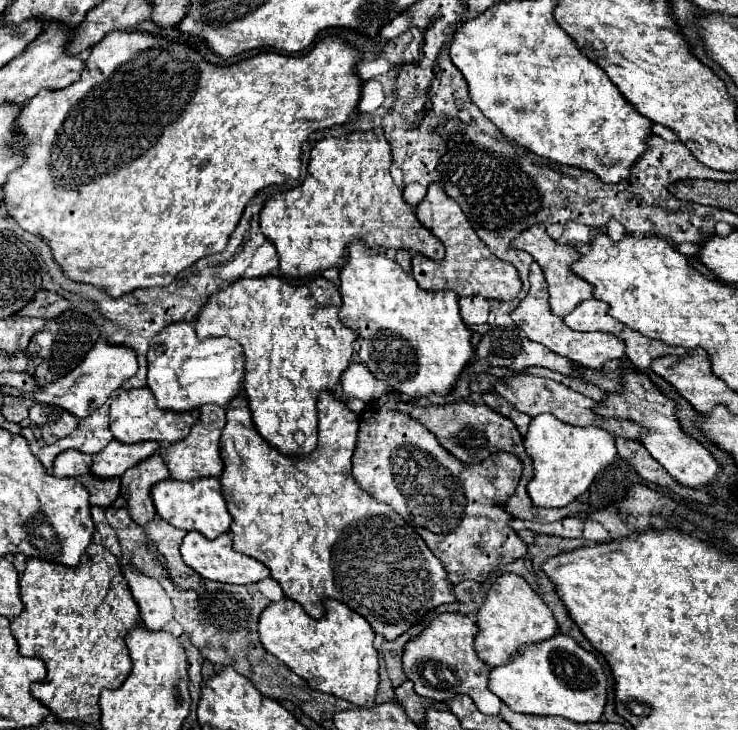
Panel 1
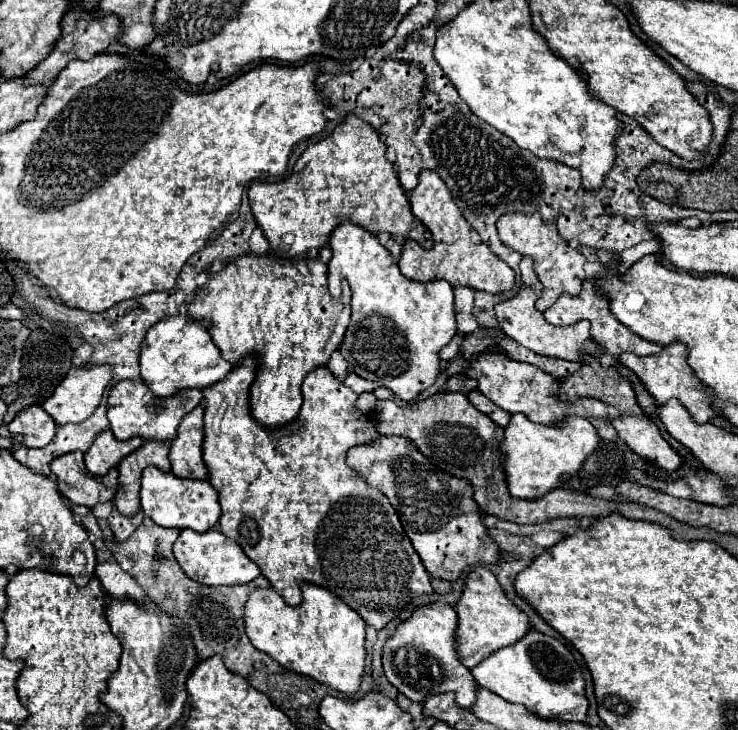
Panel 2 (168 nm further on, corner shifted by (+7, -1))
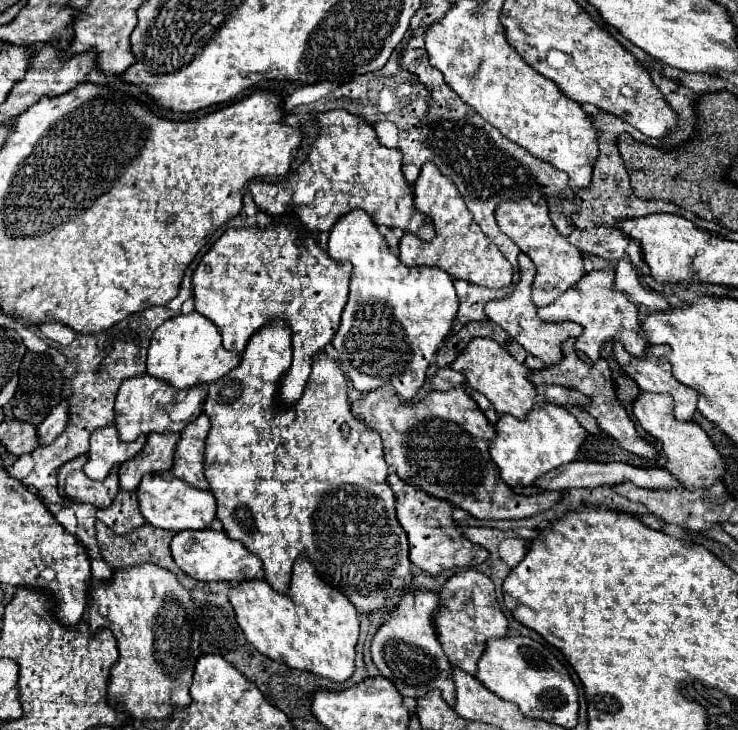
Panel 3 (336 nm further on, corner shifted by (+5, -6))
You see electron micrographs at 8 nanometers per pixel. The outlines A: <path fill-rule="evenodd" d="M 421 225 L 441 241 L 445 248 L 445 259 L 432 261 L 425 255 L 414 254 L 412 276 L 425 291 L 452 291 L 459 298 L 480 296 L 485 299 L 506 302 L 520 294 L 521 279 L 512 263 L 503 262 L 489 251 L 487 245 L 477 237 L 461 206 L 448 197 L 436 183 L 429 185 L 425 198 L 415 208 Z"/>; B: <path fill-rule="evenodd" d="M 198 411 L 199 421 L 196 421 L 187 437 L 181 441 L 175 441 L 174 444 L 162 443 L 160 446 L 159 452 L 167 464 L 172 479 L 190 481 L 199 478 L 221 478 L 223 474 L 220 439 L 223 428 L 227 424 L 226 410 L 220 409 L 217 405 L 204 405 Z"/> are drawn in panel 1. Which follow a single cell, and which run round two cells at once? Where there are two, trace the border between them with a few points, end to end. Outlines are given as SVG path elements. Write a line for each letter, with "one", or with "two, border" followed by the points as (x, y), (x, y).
A: one
B: one

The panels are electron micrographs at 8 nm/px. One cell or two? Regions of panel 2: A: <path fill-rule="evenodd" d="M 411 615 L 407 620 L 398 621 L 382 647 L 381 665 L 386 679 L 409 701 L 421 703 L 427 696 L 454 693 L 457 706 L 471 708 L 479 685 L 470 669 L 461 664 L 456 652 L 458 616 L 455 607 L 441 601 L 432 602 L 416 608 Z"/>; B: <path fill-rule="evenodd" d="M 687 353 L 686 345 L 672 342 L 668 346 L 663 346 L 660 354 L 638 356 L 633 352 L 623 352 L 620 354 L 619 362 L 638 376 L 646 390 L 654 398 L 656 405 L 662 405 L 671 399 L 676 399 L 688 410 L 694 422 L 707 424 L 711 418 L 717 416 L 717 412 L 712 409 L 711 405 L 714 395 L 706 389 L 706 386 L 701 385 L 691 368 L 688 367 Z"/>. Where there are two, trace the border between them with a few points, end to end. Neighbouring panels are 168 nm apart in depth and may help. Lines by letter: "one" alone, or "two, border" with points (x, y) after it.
A: one
B: one

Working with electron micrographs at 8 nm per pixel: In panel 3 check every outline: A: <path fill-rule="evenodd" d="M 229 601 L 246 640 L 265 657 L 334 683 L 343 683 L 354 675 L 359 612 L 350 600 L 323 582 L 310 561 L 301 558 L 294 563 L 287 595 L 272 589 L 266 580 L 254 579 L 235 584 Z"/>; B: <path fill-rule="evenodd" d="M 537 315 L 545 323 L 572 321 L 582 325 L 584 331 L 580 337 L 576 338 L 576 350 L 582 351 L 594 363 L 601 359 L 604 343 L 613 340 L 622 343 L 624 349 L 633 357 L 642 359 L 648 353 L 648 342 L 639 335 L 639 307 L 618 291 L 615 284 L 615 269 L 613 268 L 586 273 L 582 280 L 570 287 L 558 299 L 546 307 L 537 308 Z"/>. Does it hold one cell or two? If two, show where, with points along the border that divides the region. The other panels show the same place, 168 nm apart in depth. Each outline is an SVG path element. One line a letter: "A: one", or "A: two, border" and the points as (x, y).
A: one
B: one

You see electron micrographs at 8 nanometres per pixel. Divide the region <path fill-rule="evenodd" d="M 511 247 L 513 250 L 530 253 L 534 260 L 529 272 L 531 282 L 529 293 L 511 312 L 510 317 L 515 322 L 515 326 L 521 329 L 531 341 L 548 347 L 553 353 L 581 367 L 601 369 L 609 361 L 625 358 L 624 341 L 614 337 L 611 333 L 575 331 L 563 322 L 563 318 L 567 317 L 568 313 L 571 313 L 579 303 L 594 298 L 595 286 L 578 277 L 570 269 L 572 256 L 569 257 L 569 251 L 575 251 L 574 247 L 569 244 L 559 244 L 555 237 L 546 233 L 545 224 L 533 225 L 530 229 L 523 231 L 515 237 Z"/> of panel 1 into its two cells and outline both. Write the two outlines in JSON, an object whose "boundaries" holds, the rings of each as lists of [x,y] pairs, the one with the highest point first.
{"boundaries":[[[[538,224],[526,229],[512,241],[513,250],[521,250],[533,256],[534,262],[541,267],[541,272],[548,283],[549,305],[552,313],[561,318],[567,317],[579,303],[594,298],[595,286],[588,281],[581,279],[570,269],[572,256],[569,257],[569,251],[575,251],[574,247],[562,245],[557,242],[555,237],[546,233],[545,224]]],[[[533,262],[530,267],[529,281],[531,288],[527,297],[522,299],[518,307],[511,312],[510,317],[515,322],[515,326],[521,329],[531,341],[536,341],[548,347],[553,353],[559,354],[560,357],[567,358],[581,367],[590,367],[590,369],[601,369],[609,361],[625,358],[626,345],[623,340],[614,337],[611,333],[575,331],[567,327],[563,318],[552,313],[549,305],[548,283],[537,262]]]]}

